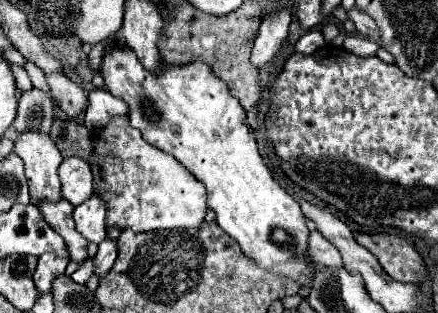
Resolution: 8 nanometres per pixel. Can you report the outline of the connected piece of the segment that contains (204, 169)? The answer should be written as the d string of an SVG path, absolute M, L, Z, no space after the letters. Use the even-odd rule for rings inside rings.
M116 41L104 53L100 73L104 87L128 105L132 127L140 129L144 141L174 155L208 191L208 207L216 213L218 225L238 241L242 251L260 267L292 277L308 285L314 271L308 271L308 227L300 205L274 181L266 167L254 133L246 125L240 101L230 95L228 85L212 75L206 63L168 67L162 61L158 71L148 71L124 43Z

